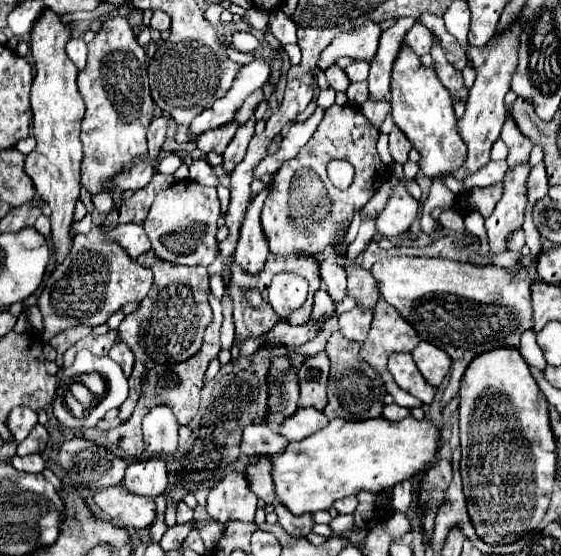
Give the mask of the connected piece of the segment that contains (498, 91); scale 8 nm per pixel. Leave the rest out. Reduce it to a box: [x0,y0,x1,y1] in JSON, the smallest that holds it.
[454,20,520,180]

